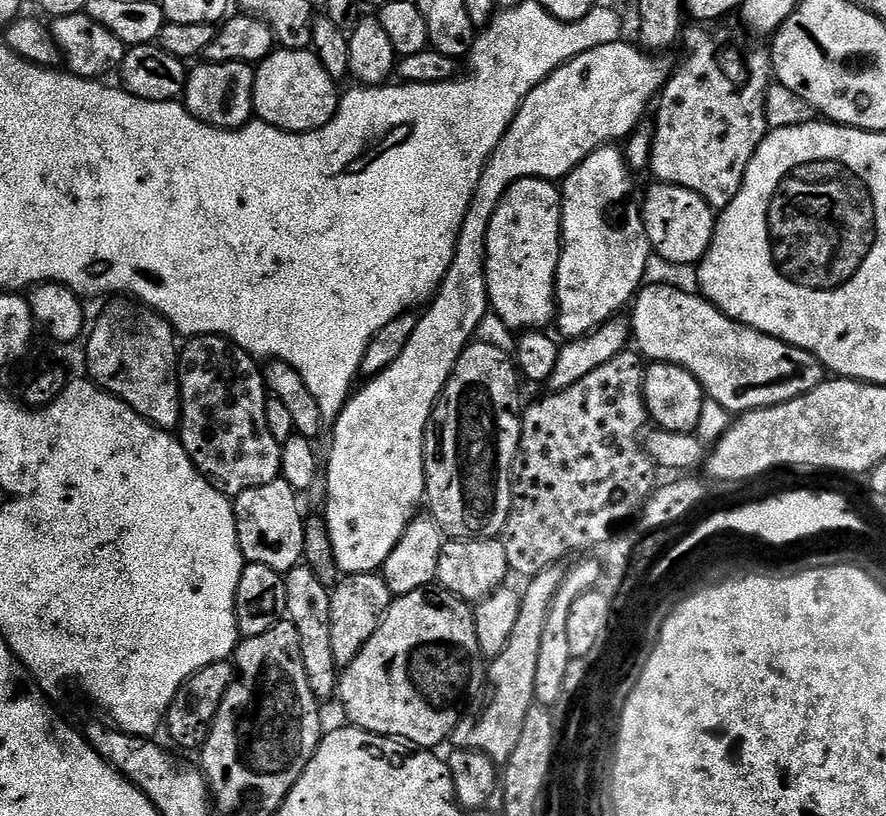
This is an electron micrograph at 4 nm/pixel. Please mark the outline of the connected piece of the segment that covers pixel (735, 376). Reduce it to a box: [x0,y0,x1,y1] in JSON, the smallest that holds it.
[630,282,824,414]

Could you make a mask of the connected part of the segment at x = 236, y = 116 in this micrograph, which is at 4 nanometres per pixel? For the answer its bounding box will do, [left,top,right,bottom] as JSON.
[182,60,256,128]

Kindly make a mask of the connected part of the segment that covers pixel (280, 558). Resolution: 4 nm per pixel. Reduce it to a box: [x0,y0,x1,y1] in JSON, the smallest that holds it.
[234,479,305,574]

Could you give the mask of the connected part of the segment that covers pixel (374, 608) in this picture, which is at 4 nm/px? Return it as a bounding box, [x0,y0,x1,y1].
[330,571,393,666]

